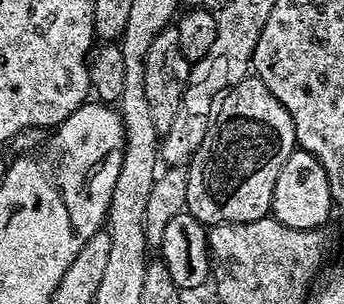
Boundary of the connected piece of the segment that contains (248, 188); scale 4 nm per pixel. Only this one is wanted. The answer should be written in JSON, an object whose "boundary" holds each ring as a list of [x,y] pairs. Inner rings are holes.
{"boundary":[[[255,75],[243,77],[226,95],[206,139],[187,166],[186,209],[205,227],[250,223],[272,212],[274,183],[286,159],[297,148],[290,111],[270,95],[270,87]]]}

